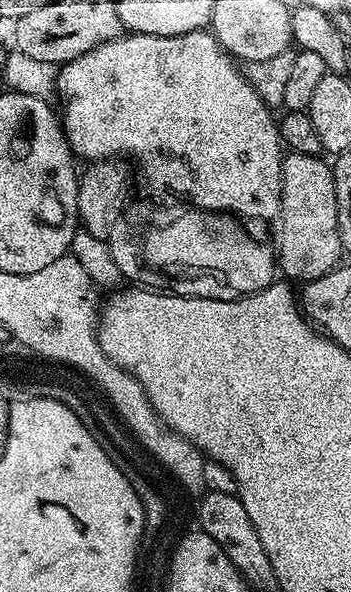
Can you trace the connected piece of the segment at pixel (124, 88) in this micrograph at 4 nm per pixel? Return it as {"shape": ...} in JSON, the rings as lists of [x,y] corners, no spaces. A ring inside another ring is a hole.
{"shape":[[[207,29],[178,36],[125,33],[63,63],[56,78],[62,127],[77,159],[92,163],[99,153],[174,148],[178,136],[204,118],[232,128],[230,136],[246,150],[248,166],[240,168],[234,202],[227,213],[241,219],[279,219],[286,143],[273,107],[264,102],[237,59],[223,50]]]}

